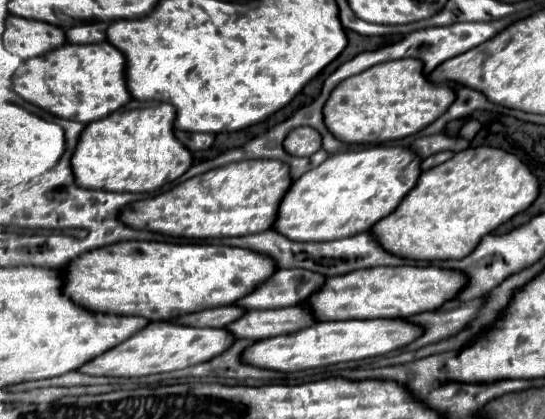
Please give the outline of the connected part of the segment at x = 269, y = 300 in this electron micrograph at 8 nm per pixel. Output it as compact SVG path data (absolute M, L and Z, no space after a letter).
M301 268L277 270L271 280L265 280L251 296L239 300L239 306L247 310L267 310L267 308L287 308L309 298L315 290L323 286L325 278L317 272L307 272Z

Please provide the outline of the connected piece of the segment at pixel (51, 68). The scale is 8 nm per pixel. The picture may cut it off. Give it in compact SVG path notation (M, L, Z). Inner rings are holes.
M63 44L47 56L25 60L11 78L11 88L23 100L47 110L59 118L73 118L89 124L105 118L131 100L125 84L125 60L123 54L111 44ZM69 90L69 92L65 92Z

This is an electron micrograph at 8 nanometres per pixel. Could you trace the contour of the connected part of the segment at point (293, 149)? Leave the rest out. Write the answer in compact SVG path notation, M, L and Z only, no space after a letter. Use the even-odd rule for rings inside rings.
M301 126L287 134L283 140L283 148L291 156L311 156L321 148L321 136L313 128Z

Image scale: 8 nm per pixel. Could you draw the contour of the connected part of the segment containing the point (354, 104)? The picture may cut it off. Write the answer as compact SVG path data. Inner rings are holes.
M403 58L403 60L371 66L369 70L343 80L343 84L337 84L323 106L323 118L325 118L327 130L331 130L333 136L337 140L343 140L345 144L383 144L383 142L401 140L405 136L421 132L431 122L435 122L453 104L453 100L455 100L455 94L451 88L443 84L431 84L427 80L419 60Z

